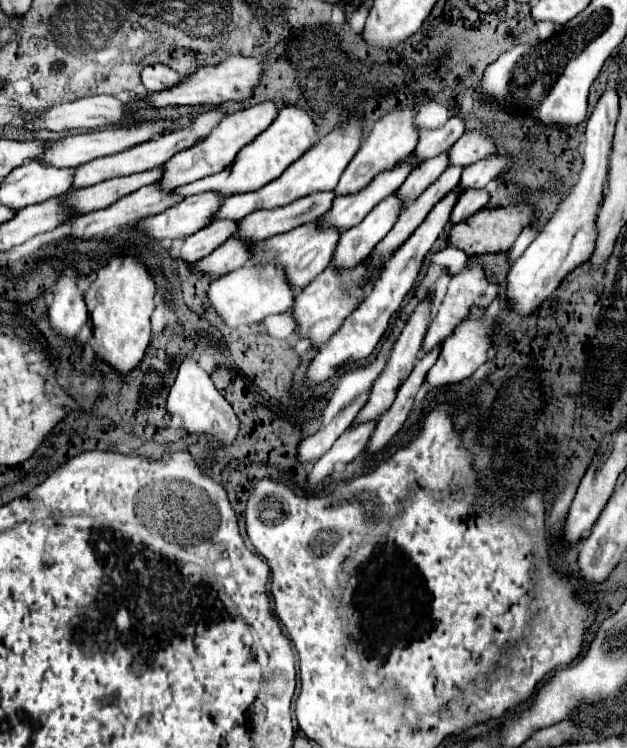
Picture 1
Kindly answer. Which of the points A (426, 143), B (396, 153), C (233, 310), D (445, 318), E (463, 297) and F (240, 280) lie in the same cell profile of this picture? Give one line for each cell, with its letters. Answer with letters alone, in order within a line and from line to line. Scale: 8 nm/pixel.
A
B
C F
D E

